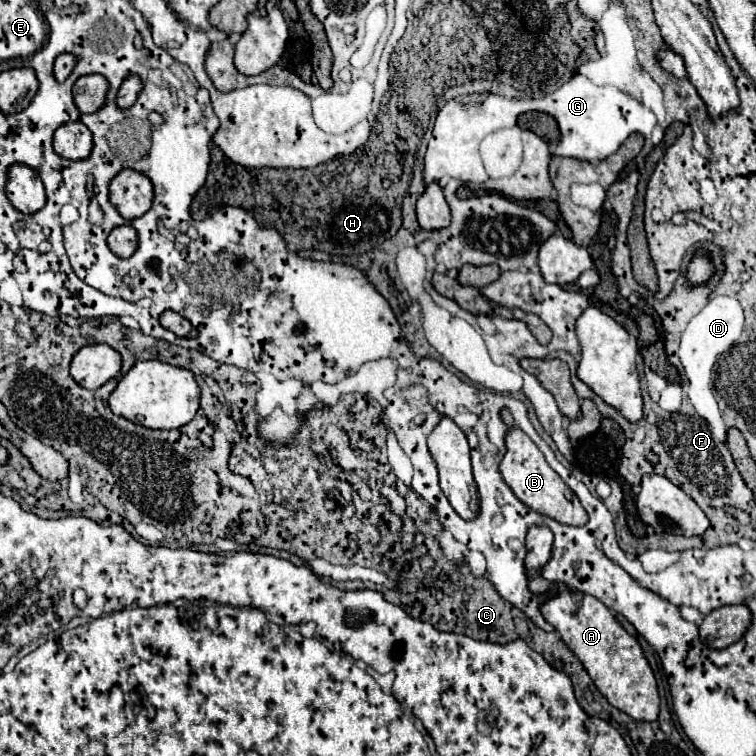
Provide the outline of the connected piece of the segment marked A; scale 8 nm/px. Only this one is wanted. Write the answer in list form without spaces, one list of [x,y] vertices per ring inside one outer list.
[[[558,584],[558,596],[542,604],[542,616],[560,632],[564,644],[580,658],[596,688],[614,708],[642,722],[652,722],[658,718],[660,696],[648,660],[644,658],[636,638],[632,638],[616,622],[616,618],[598,598],[576,594],[574,590]]]

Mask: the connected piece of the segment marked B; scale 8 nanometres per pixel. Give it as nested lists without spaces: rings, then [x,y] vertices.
[[[502,408],[500,418],[510,426],[510,432],[506,436],[506,448],[508,450],[500,462],[500,472],[502,472],[502,478],[506,480],[506,484],[512,488],[512,492],[524,504],[528,504],[532,510],[536,510],[544,516],[550,516],[562,524],[568,524],[568,526],[584,526],[588,522],[588,512],[580,504],[578,496],[548,466],[548,462],[544,460],[544,454],[536,448],[536,444],[522,430],[512,426],[512,414],[508,408]]]

